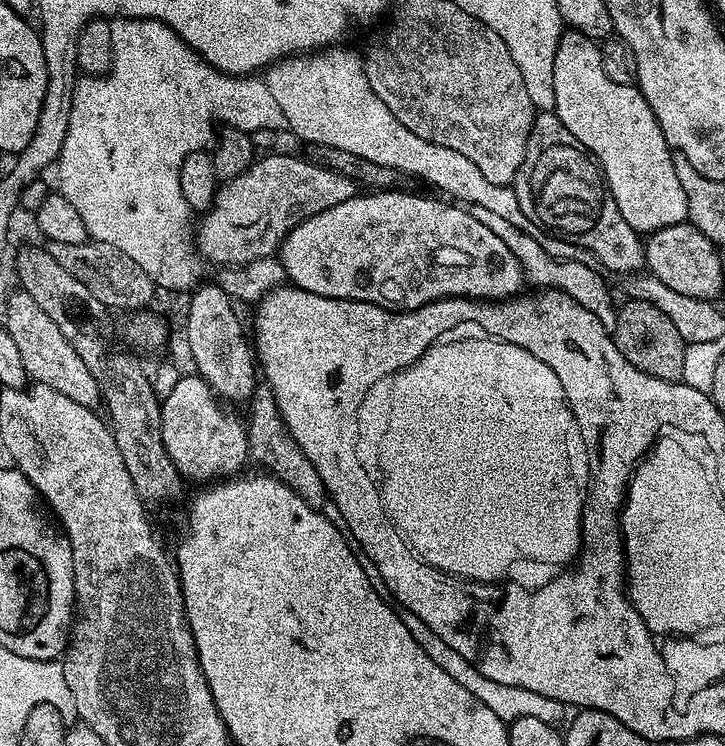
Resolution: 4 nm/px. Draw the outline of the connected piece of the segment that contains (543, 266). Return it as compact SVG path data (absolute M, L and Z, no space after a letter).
M469 204L467 209L471 216L478 218L478 222L482 222L482 226L486 226L492 233L498 234L498 238L502 238L502 242L506 242L506 246L510 246L510 254L514 254L514 258L518 258L525 277L531 283L533 280L534 283L541 284L539 286L541 289L564 292L570 298L574 298L574 302L578 302L578 306L586 306L586 310L590 310L590 314L594 314L594 318L598 318L598 322L602 322L604 328L615 329L618 308L615 303L612 305L608 284L603 280L605 277L595 267L583 265L578 261L559 260L549 256L530 234L518 230L518 226L506 222L506 218L502 218L499 214L485 210L483 206Z

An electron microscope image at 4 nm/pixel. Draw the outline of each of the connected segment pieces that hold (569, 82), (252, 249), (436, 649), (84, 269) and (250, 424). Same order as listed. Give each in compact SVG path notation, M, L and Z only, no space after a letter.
M565 31L558 42L554 55L554 98L556 117L562 126L566 126L566 130L570 130L570 134L574 134L581 148L594 157L622 218L626 218L635 232L651 234L666 226L687 221L686 193L682 190L682 182L678 182L678 174L674 174L674 153L658 126L658 118L654 118L654 110L650 110L636 84L610 82L606 70L602 70L597 41L591 40L583 32Z
M268 156L265 160L257 159L245 172L217 187L212 207L199 217L200 225L197 223L194 228L195 249L205 261L213 260L219 266L243 266L256 259L275 257L280 244L290 234L290 230L294 230L294 226L358 194L358 185L350 177L312 165L310 161L296 156Z
M406 606L399 609L399 614L404 625L410 630L410 634L414 634L414 638L422 646L422 650L426 650L426 654L430 654L430 658L434 658L434 662L438 662L438 666L442 666L442 670L446 670L446 674L450 674L450 678L454 678L454 682L458 682L458 686L466 686L466 690L470 690L470 694L474 694L474 698L478 698L486 706L490 706L490 710L494 710L494 714L498 714L498 718L502 718L505 722L511 722L518 718L538 718L553 726L565 723L566 706L562 702L558 702L558 698L546 698L546 694L538 694L535 690L522 690L522 686L502 686L502 682L494 682L490 678L486 678L486 674L479 672L469 660L462 658L462 654L458 654L458 650L454 650L449 644L442 642L442 638L438 638L438 634L434 634L434 630L430 630L430 626L426 626L426 622L422 622L422 618L418 618L418 614L414 614Z
M89 238L86 242L54 242L47 241L46 247L49 254L62 266L62 270L67 270L98 298L109 310L116 308L136 308L139 304L148 304L152 300L152 295L158 292L157 286L150 276L142 270L141 266L128 258L126 254L114 246L110 246L101 240Z
M263 382L257 383L251 399L246 404L246 409L248 409L246 427L248 429L249 461L253 465L256 463L260 467L257 469L263 470L269 476L276 476L286 486L290 486L290 490L297 492L312 508L323 509L326 503L326 493L322 478L318 474L318 470L314 470L314 462L310 462L310 458L306 458L306 454L302 454L302 446L298 446L298 442L294 442L294 434L290 434L290 430L278 410L278 402L274 402L274 394L268 384Z

